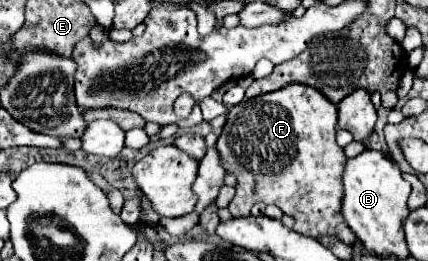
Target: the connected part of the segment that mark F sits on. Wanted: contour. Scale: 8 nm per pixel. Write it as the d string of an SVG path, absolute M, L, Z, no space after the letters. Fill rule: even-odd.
M287 84L285 88L279 88L275 92L267 92L235 104L227 114L227 122L217 140L223 168L227 168L227 172L233 172L237 178L235 198L227 206L229 212L233 216L247 216L255 202L275 204L285 214L295 218L295 230L305 236L319 238L327 234L339 238L345 244L355 244L357 236L341 216L341 174L347 156L335 142L335 130L337 106L321 92L317 92L317 88L307 88L307 84Z

